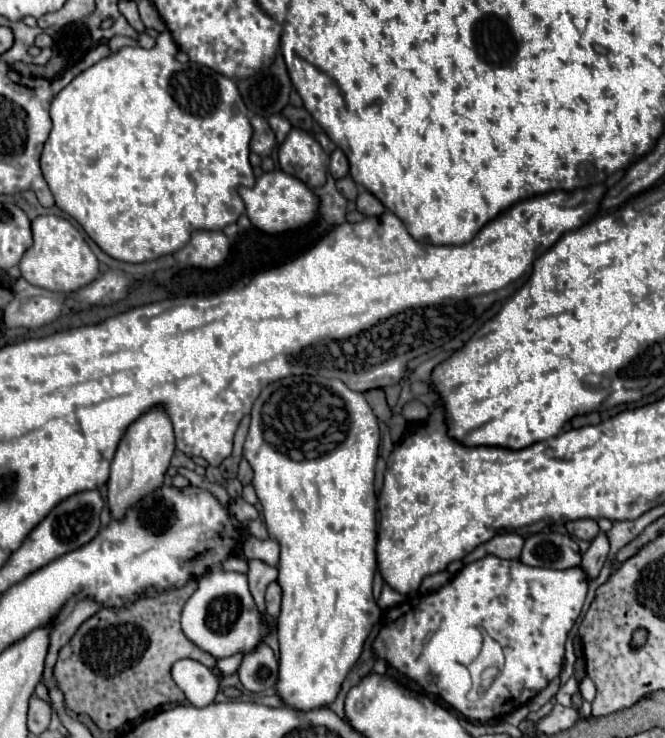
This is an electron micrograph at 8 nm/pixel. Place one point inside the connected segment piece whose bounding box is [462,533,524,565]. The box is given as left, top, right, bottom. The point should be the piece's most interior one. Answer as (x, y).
(506, 545)

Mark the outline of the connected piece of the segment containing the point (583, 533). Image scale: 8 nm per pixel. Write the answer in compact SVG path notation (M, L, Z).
M580 519L580 521L568 521L566 523L566 531L576 537L576 539L584 539L584 541L592 541L600 529L596 525L594 519Z

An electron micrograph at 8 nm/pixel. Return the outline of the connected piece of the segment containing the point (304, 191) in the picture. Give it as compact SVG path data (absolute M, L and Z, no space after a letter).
M280 169L264 173L252 189L242 187L240 197L246 203L246 213L252 225L256 225L260 231L266 233L284 233L292 229L302 229L314 221L316 209L320 207L318 195L314 195L314 191L306 183L298 181L296 177L290 177L288 173L282 173Z

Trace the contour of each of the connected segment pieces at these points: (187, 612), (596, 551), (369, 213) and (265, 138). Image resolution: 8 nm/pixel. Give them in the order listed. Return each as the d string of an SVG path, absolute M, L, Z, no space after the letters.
M216 569L198 579L198 589L182 609L182 631L196 647L222 659L232 657L234 653L252 653L270 631L270 625L262 621L262 613L258 613L254 597L250 597L246 575Z
M600 533L592 543L590 549L582 555L582 565L580 569L586 573L586 581L594 581L608 557L608 539L604 533Z
M360 191L360 195L358 195L358 201L356 201L356 207L358 207L358 211L362 213L362 215L366 215L366 217L376 217L376 215L382 215L386 209L384 209L384 205L372 195L372 193L368 193L368 191Z
M252 117L250 125L254 129L254 137L252 137L250 149L254 153L258 153L260 157L270 155L272 149L274 149L274 145L276 145L276 139L274 139L274 131L270 129L268 121L264 117Z

